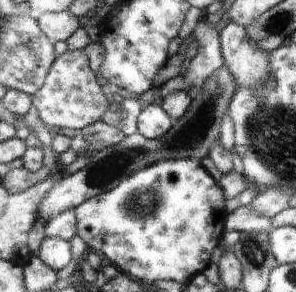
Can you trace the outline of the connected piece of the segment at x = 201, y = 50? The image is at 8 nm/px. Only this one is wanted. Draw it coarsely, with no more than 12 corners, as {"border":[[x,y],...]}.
{"border":[[206,16],[192,31],[198,54],[159,87],[161,101],[203,87],[223,65],[219,33]]}

